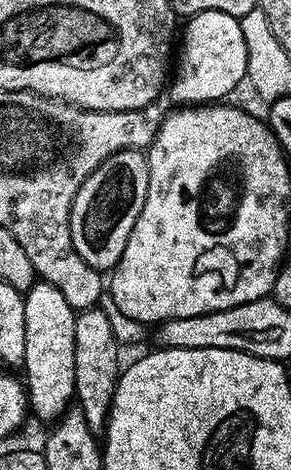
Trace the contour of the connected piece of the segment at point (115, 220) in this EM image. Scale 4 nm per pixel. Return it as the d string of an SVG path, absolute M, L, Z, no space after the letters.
M124 149L99 163L91 175L79 187L75 199L71 203L71 243L75 251L92 269L112 271L123 255L123 247L127 247L127 239L131 239L131 227L135 227L135 219L139 219L139 211L143 211L143 203L147 199L147 183L149 182L149 159L142 150Z

